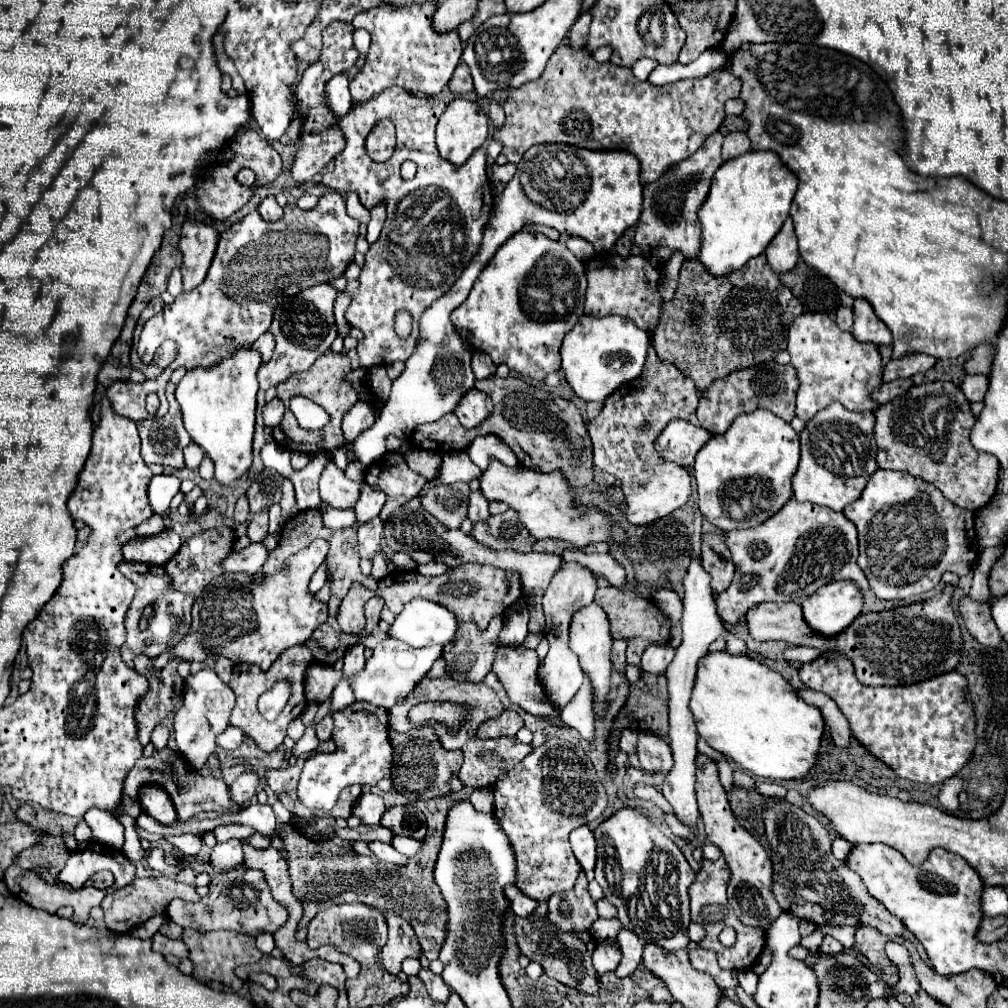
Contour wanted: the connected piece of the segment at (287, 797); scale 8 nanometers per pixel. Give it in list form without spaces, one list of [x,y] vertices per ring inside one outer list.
[[[308,756],[298,758],[298,762],[294,766],[288,766],[284,770],[268,770],[266,772],[266,782],[270,784],[270,788],[276,792],[276,796],[282,800],[282,804],[294,814],[294,816],[302,816],[302,818],[314,818],[316,814],[306,808],[304,804],[298,802],[296,798],[296,786],[298,786],[298,778],[302,772],[302,762]]]

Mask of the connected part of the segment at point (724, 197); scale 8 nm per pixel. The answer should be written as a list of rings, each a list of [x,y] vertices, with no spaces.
[[[752,150],[744,156],[726,160],[716,170],[710,194],[698,212],[704,236],[698,260],[708,272],[726,276],[740,270],[750,258],[760,256],[788,218],[796,188],[798,178],[784,168],[776,152]]]

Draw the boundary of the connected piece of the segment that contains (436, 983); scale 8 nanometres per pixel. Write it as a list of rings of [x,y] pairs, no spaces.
[[[424,968],[420,970],[418,976],[424,982],[424,986],[426,986],[426,990],[428,990],[428,994],[434,1002],[446,1002],[448,1000],[450,988],[444,984],[442,976],[436,976],[436,974],[432,974],[430,970],[424,970]]]

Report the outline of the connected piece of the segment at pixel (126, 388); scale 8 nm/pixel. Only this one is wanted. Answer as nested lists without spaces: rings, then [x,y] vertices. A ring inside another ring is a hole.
[[[160,374],[156,380],[146,380],[144,384],[116,382],[110,388],[106,388],[110,408],[118,416],[126,416],[132,420],[152,418],[146,412],[146,396],[156,390],[158,390],[158,394],[164,394],[164,386],[168,380],[170,380],[170,374]]]

